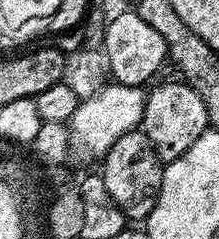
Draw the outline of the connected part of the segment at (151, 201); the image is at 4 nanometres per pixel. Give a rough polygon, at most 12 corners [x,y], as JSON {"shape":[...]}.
{"shape":[[140,130],[125,132],[99,175],[126,221],[144,222],[163,162]]}

